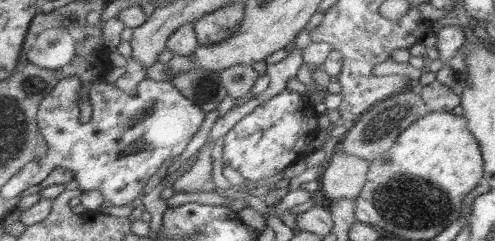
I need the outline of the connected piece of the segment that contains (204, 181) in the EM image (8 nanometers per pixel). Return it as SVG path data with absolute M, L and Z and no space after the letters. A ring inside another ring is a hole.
M205 142L198 151L198 157L188 169L180 175L170 186L174 192L212 192L214 184L211 181L211 157L209 157L212 147Z

